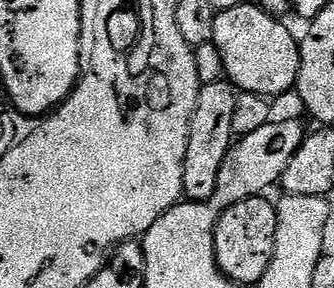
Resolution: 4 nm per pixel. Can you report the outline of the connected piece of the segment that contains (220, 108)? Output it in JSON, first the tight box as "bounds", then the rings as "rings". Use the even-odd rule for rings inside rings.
{"bounds":[183,82,237,203],"rings":[[[230,82],[204,83],[197,97],[197,109],[193,113],[189,149],[185,149],[185,177],[183,193],[190,202],[206,203],[217,189],[217,173],[229,153],[233,142],[233,113],[237,91]]]}

